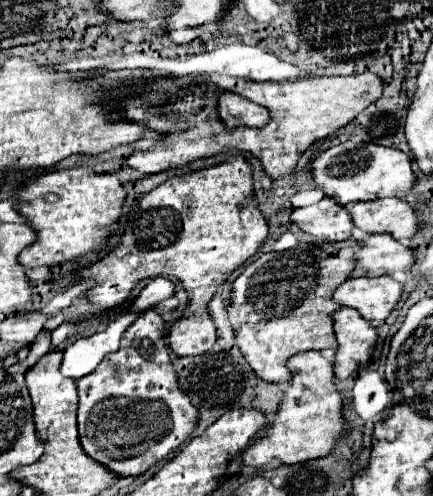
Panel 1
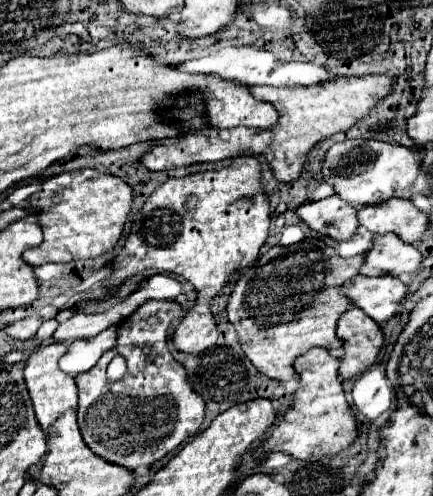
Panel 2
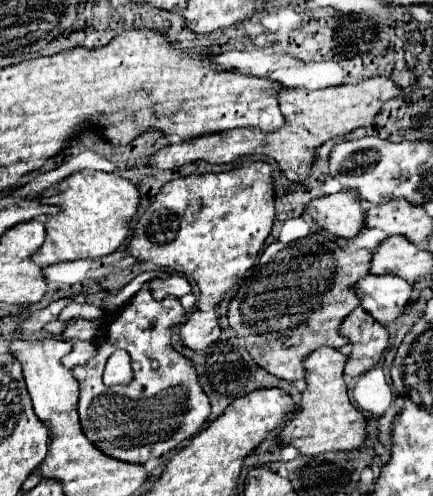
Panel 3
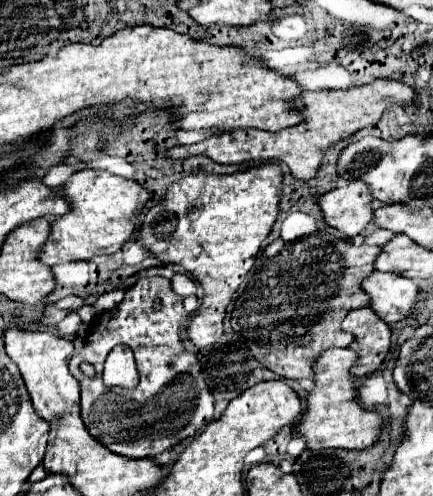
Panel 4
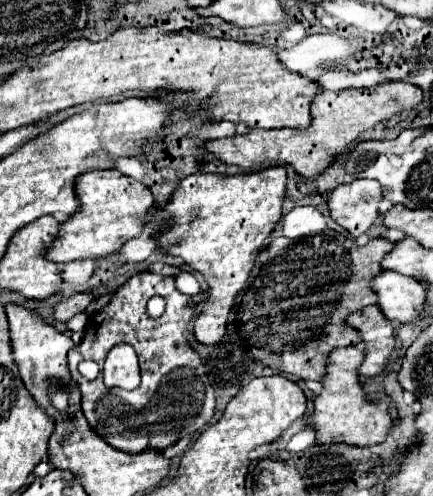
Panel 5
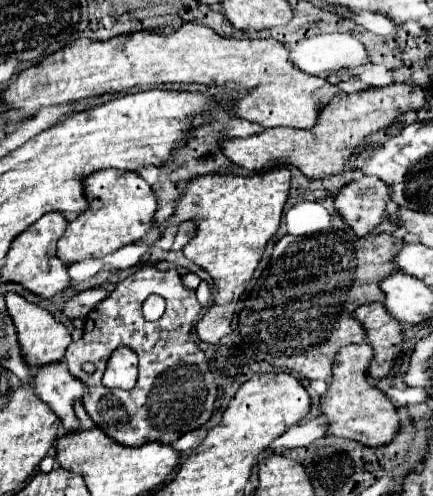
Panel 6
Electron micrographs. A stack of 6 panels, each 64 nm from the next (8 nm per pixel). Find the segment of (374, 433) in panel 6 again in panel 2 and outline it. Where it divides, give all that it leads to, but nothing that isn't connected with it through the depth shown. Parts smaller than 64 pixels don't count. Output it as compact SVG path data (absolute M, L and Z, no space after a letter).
M310 348L308 352L304 352L302 356L296 358L294 368L300 374L300 388L294 392L294 402L292 402L290 410L278 422L278 426L268 434L268 438L264 440L264 446L258 450L258 454L262 450L288 452L298 460L310 460L310 458L318 458L318 456L324 456L324 454L338 454L338 452L350 448L350 444L358 438L358 420L356 420L352 408L348 406L348 402L344 398L342 380L340 380L340 374L338 374L340 358L334 358L330 354L330 350L326 350L326 348Z

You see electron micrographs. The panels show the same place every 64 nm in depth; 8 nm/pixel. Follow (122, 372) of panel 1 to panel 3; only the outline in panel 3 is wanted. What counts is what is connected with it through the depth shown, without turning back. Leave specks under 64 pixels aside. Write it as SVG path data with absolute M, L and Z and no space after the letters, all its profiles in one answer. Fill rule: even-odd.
M146 282L126 306L104 318L96 354L86 366L72 368L72 374L80 384L78 412L82 430L104 454L124 462L144 464L150 458L158 458L178 448L206 424L212 404L198 382L192 360L172 346L172 332L184 318L186 310L176 296L166 296L158 302L152 298L150 282ZM114 348L128 350L132 358L134 380L128 386L108 388L102 382L104 364Z

